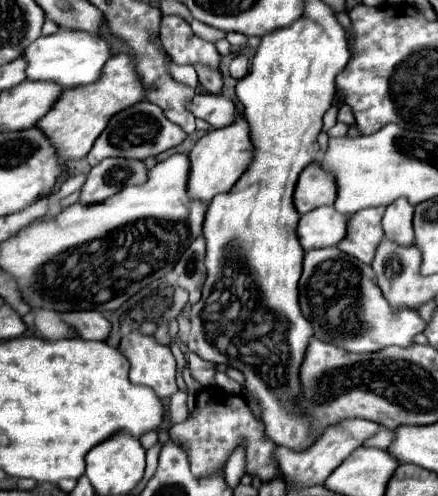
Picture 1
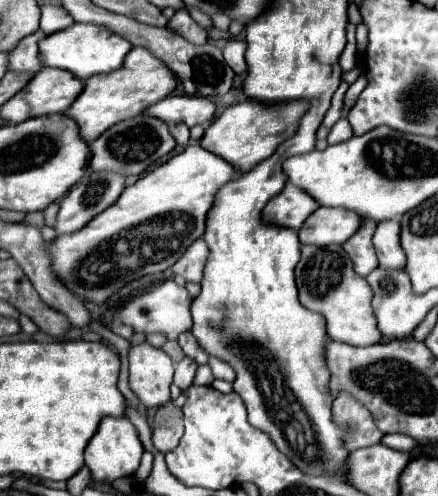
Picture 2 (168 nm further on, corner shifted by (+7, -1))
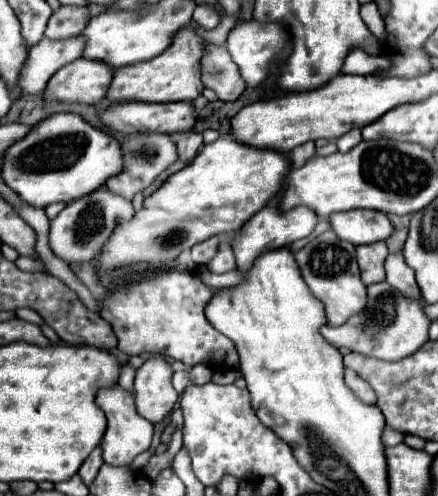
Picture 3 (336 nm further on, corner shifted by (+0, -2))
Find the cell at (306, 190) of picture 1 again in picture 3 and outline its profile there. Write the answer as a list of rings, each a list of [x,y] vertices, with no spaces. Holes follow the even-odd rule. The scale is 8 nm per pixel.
[[[265,206],[261,208],[255,216],[251,216],[245,226],[241,228],[241,232],[237,234],[235,242],[233,242],[233,252],[235,252],[235,258],[237,258],[237,266],[239,270],[249,270],[251,268],[251,262],[267,252],[267,250],[275,250],[275,248],[283,248],[283,246],[289,246],[301,238],[307,238],[315,224],[319,222],[317,214],[313,210],[307,210],[305,206],[295,206],[293,210],[279,210],[279,208],[273,208],[273,206]]]

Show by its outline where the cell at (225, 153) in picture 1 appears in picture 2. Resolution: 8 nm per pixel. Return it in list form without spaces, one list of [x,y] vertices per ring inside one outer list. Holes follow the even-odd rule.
[[[242,101],[230,105],[220,117],[216,117],[206,129],[200,145],[228,163],[232,161],[242,173],[248,173],[260,161],[268,159],[284,137],[296,133],[296,125],[300,125],[300,117],[308,111],[306,101],[286,101],[284,105],[260,105],[256,101]]]

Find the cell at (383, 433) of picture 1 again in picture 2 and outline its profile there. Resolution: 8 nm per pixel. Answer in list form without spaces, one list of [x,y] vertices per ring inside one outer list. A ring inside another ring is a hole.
[[[386,434],[382,437],[381,442],[392,449],[407,452],[412,452],[417,445],[413,438],[403,434]]]

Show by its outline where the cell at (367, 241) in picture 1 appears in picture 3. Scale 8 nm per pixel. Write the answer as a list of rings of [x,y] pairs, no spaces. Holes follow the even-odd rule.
[[[385,242],[357,246],[357,262],[359,262],[361,278],[365,284],[375,284],[375,282],[385,280],[385,270],[383,270],[385,256],[387,256]]]

